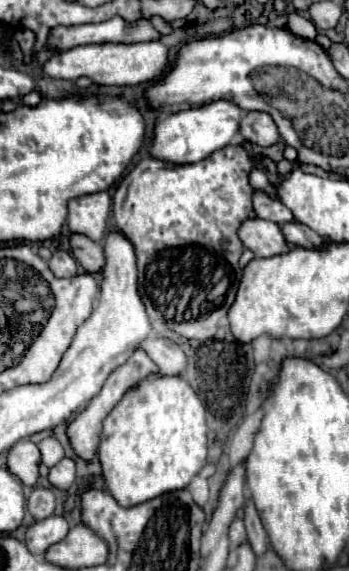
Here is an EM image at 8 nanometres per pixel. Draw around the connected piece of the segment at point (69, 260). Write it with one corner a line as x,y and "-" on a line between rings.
65,251
53,253
53,257
47,263
49,263
49,269
51,269
51,273
55,277
73,277
79,271
77,269
77,261
69,253
65,253

